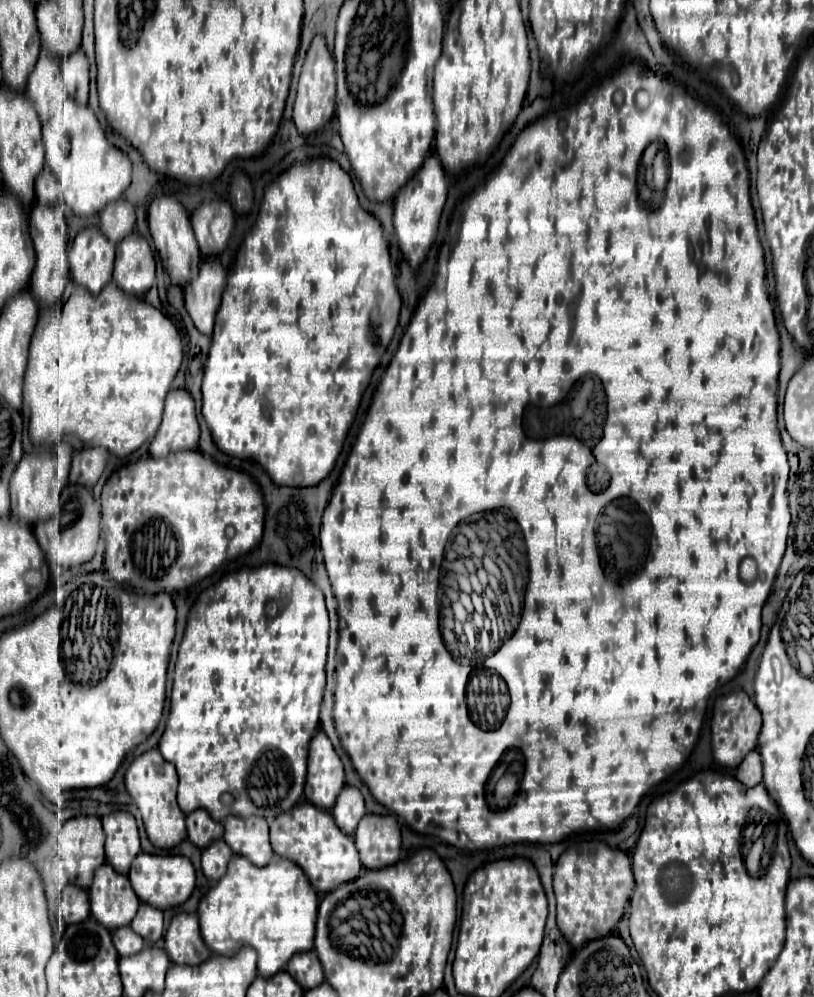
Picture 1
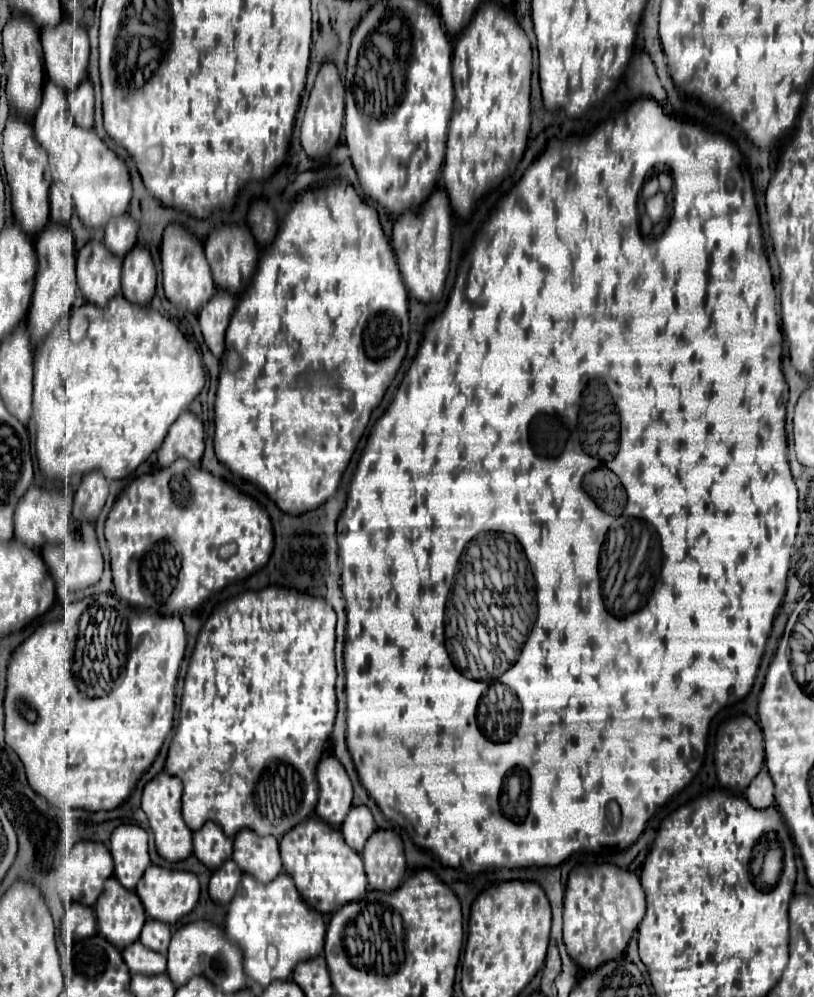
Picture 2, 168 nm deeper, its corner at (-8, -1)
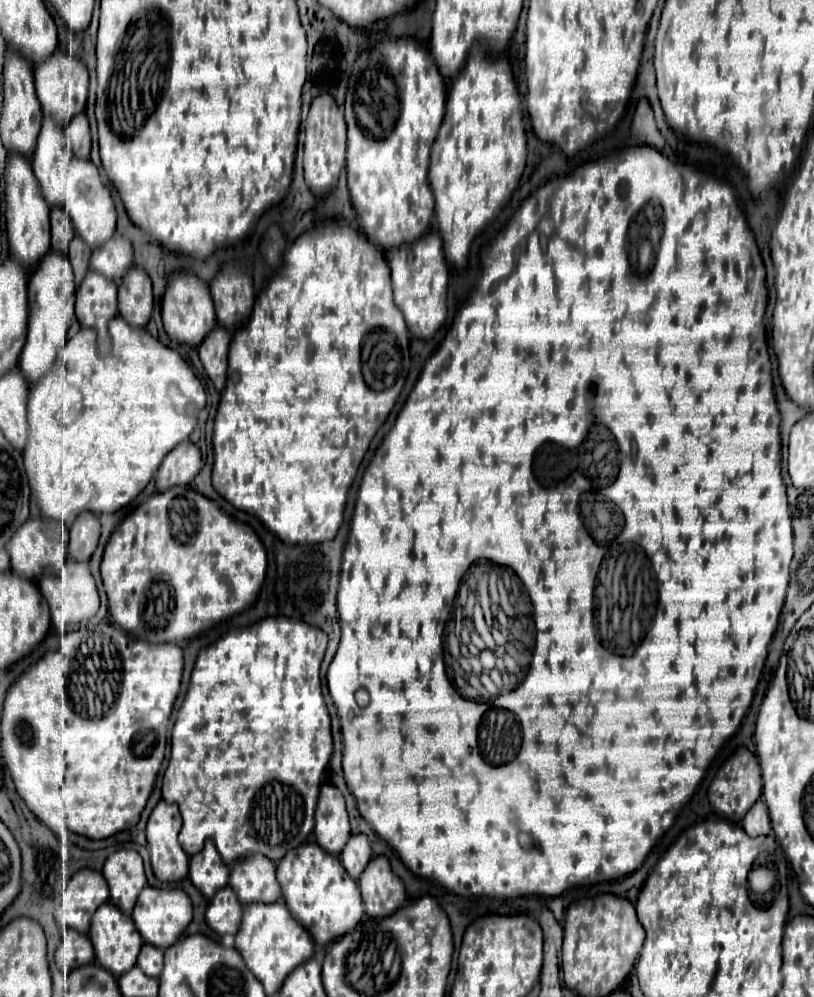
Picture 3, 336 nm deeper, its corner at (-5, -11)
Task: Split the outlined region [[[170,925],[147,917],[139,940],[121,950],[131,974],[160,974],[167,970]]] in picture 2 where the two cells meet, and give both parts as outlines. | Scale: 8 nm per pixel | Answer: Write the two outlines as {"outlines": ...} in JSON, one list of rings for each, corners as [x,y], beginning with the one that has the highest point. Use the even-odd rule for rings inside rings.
{"outlines":[[[[147,917],[147,921],[140,933],[139,940],[150,950],[167,955],[169,942],[173,935],[170,930],[170,925],[167,924],[167,922],[161,922],[161,920]]],[[[140,940],[121,950],[131,974],[160,974],[167,970],[167,955],[154,952]]]]}

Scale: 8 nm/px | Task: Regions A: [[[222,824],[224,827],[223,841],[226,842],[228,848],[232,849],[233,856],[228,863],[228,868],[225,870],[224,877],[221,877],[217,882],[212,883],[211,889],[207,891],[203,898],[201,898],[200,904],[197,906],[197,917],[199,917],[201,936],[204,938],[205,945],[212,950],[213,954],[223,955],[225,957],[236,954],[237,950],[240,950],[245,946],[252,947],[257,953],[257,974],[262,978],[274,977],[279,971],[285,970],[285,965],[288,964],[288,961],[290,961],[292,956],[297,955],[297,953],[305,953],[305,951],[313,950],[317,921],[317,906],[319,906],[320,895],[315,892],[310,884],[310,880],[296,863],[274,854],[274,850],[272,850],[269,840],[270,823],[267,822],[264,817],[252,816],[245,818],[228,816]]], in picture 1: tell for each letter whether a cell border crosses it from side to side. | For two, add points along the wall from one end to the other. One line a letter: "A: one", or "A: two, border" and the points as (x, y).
A: two, border (233, 854), (245, 856), (253, 864), (260, 866), (267, 864), (274, 854)

